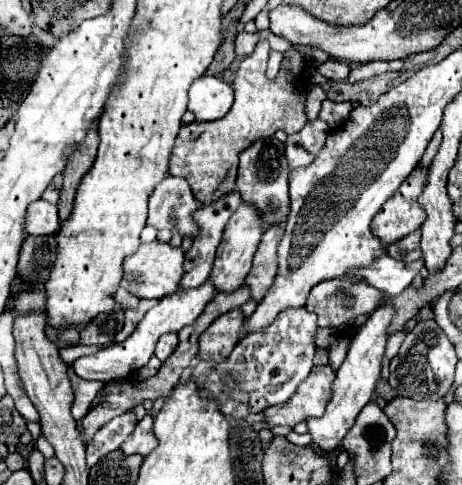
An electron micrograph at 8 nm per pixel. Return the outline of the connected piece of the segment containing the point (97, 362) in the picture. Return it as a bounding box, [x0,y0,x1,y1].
[72,279,216,381]

